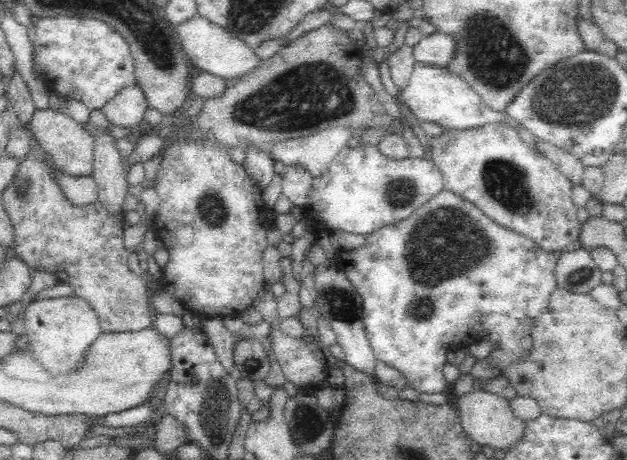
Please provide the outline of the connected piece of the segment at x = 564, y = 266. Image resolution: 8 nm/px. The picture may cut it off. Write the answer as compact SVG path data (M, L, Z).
M580 247L577 250L566 252L557 259L554 269L555 284L572 293L588 293L594 286L600 283L602 269L593 261L591 250L588 247Z

